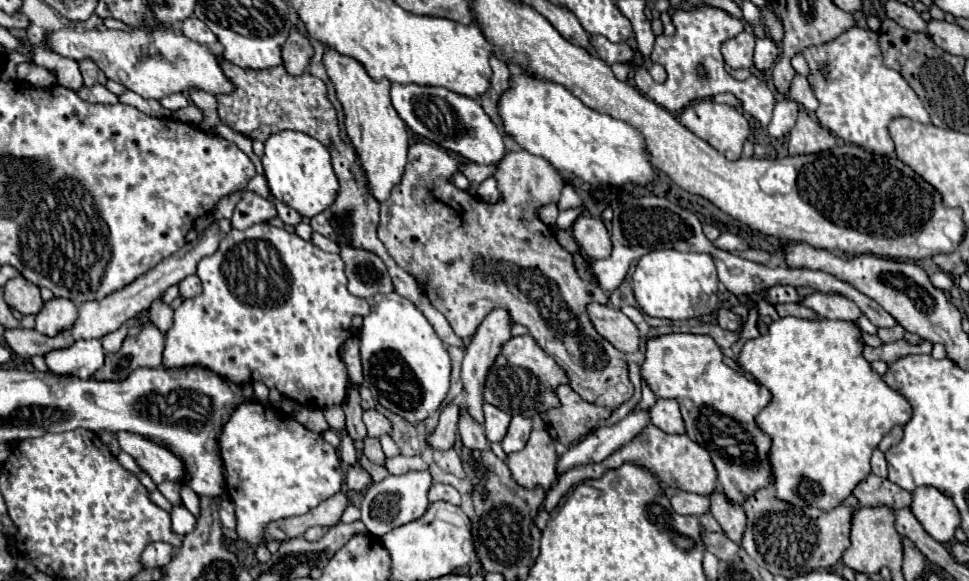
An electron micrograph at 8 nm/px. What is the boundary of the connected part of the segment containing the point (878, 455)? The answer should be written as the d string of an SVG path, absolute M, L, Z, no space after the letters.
M874 450L874 454L872 454L872 472L878 474L878 476L886 476L888 474L886 468L888 468L888 464L886 464L884 454L880 450Z

